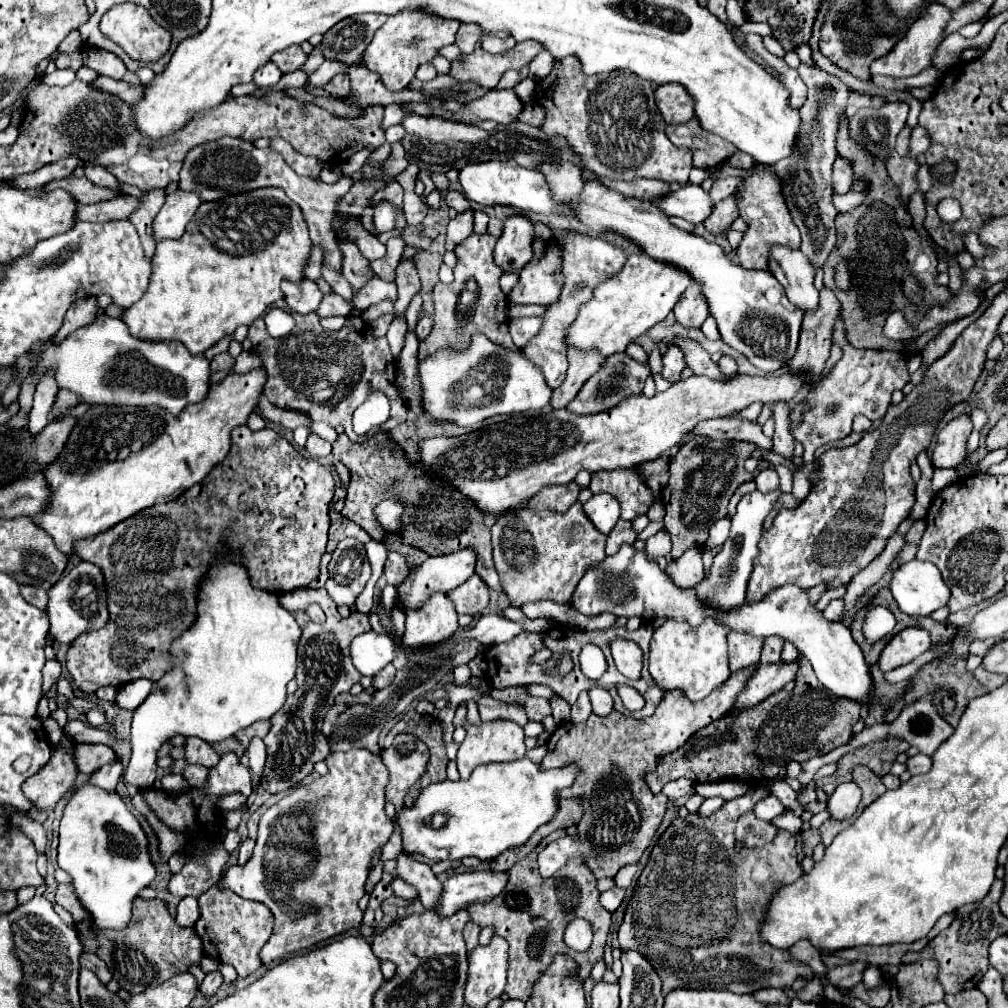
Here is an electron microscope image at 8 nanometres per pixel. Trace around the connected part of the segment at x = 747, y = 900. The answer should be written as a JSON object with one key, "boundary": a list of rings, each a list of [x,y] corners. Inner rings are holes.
{"boundary":[[[755,786],[747,794],[725,802],[721,810],[709,818],[699,818],[693,814],[687,818],[675,818],[667,832],[659,838],[659,844],[653,848],[645,870],[637,878],[635,892],[627,904],[625,920],[619,926],[617,936],[621,948],[635,950],[651,962],[663,982],[663,996],[677,988],[751,994],[759,988],[791,986],[797,976],[805,976],[807,980],[813,976],[811,968],[803,962],[791,960],[787,950],[771,948],[759,940],[759,930],[763,926],[763,916],[769,908],[771,896],[775,896],[783,884],[791,884],[803,874],[797,862],[793,834],[779,832],[773,844],[755,850],[737,852],[733,848],[737,818],[745,812],[751,812],[753,806],[767,794],[767,788]]]}

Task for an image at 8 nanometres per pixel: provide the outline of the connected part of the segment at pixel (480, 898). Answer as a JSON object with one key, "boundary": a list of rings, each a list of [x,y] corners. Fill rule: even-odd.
{"boundary":[[[473,870],[465,874],[455,874],[443,884],[443,896],[439,904],[441,916],[451,916],[455,910],[469,908],[475,902],[487,902],[499,896],[509,882],[507,872],[493,870]]]}

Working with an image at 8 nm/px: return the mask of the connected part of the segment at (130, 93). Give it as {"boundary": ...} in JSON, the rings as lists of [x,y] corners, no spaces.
{"boundary":[[[97,76],[91,82],[91,86],[97,88],[97,90],[113,94],[127,104],[135,104],[135,100],[139,100],[139,92],[143,92],[143,86],[131,86],[123,80],[113,80],[113,78],[107,78],[107,76]]]}

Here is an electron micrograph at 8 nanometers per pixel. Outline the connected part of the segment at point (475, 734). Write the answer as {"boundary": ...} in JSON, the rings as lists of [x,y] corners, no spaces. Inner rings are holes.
{"boundary":[[[469,720],[463,722],[463,728],[467,730],[467,738],[459,746],[457,754],[457,768],[463,780],[467,780],[473,772],[473,768],[489,762],[511,762],[525,756],[525,744],[523,744],[523,728],[511,720],[491,720],[491,722],[479,722],[471,724]]]}

